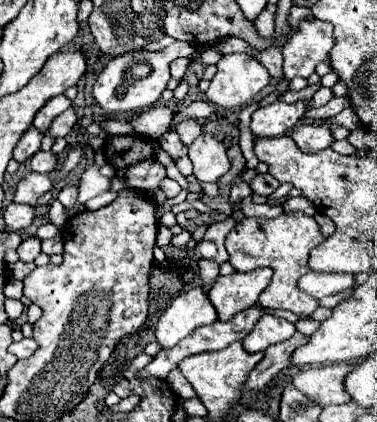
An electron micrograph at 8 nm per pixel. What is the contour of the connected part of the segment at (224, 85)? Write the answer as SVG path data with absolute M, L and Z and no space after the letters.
M227 54L217 62L217 74L213 76L205 96L215 106L239 108L249 104L267 84L269 84L269 72L261 62L257 62L247 54Z

